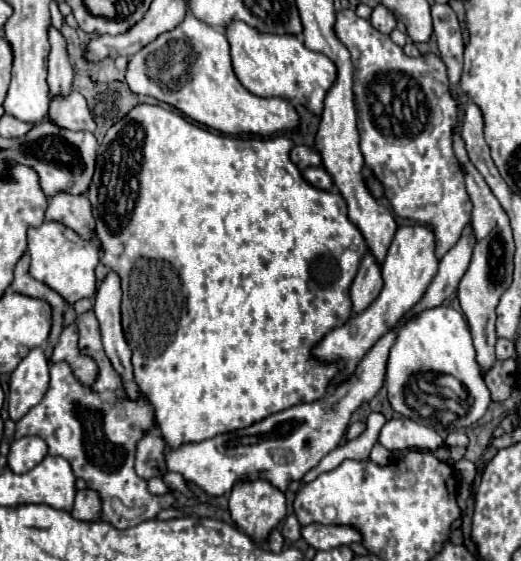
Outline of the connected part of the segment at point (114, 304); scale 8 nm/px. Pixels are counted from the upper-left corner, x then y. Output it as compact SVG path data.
M109 273L97 295L95 295L95 317L101 327L101 339L105 355L109 357L113 369L123 377L123 389L127 397L143 397L131 369L131 349L125 341L121 329L121 283L117 273Z

